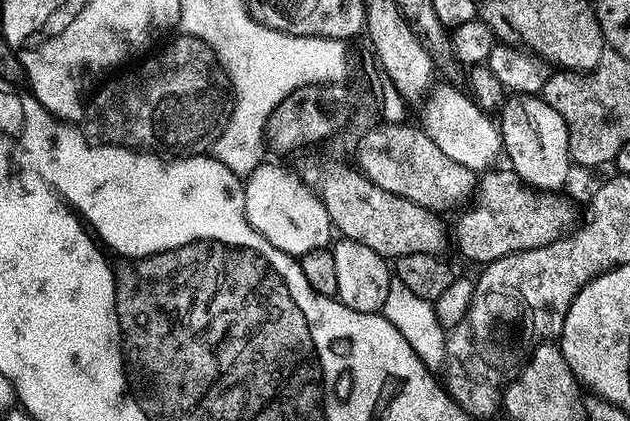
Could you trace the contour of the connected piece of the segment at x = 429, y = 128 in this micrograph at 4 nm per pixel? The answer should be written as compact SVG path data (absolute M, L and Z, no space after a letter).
M448 82L440 83L434 83L428 89L420 105L422 106L420 127L425 129L431 142L435 142L435 146L439 146L443 154L447 154L447 158L459 162L459 166L467 166L473 172L480 173L492 165L489 163L497 155L499 157L502 155L500 127L483 111L480 103L472 95L466 94L460 87Z

